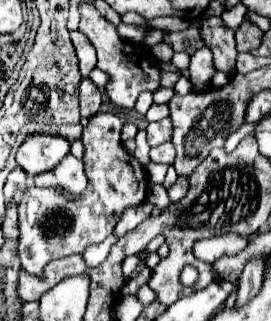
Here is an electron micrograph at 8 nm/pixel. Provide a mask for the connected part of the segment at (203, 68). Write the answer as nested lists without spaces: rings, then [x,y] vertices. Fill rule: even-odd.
[[[200,48],[190,56],[190,82],[196,84],[210,84],[214,74],[216,74],[216,66],[212,60],[212,50],[210,48]]]

